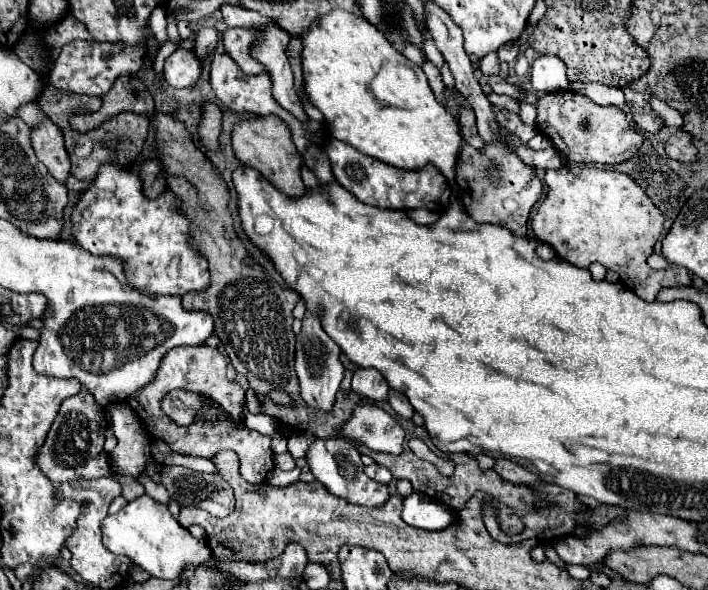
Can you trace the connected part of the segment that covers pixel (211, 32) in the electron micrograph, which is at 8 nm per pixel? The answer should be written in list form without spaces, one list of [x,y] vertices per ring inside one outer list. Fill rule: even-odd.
[[[202,27],[196,37],[196,43],[194,43],[194,51],[198,53],[198,57],[206,57],[208,53],[212,53],[216,49],[218,37],[220,37],[220,33],[214,27]]]

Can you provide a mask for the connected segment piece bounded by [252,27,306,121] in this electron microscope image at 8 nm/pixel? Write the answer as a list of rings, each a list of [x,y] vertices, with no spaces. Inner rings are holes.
[[[270,27],[266,33],[258,33],[258,41],[252,45],[252,57],[266,65],[266,71],[274,83],[274,97],[276,101],[288,109],[298,119],[306,119],[298,93],[294,91],[294,77],[290,71],[290,63],[286,57],[290,35],[278,27]]]

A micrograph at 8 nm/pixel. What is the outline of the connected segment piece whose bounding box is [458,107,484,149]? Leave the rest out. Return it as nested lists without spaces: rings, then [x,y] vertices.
[[[460,107],[458,109],[458,123],[462,127],[462,135],[464,135],[466,143],[476,147],[476,149],[482,149],[484,141],[476,131],[476,115],[474,115],[474,111],[468,109],[468,107]]]

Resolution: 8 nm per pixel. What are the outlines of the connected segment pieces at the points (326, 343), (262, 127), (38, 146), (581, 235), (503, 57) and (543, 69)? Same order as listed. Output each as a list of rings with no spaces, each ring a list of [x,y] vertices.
[[[306,311],[304,319],[302,319],[302,331],[296,339],[296,355],[294,355],[294,369],[296,369],[296,377],[300,383],[300,397],[302,401],[318,411],[330,413],[338,387],[344,379],[344,365],[340,363],[340,347],[326,335],[326,331],[322,329],[318,315]]]
[[[274,115],[250,117],[250,119],[236,123],[236,127],[232,131],[232,149],[236,153],[236,159],[242,165],[248,165],[248,167],[260,171],[282,193],[286,193],[290,197],[298,197],[298,195],[306,193],[306,187],[300,179],[302,157],[292,143],[288,125],[280,117],[274,117]]]
[[[46,121],[44,125],[32,129],[32,145],[38,161],[46,165],[48,173],[56,181],[66,183],[70,175],[70,157],[64,149],[62,131],[52,121]]]
[[[586,165],[550,169],[544,181],[548,195],[532,217],[532,229],[534,235],[552,245],[562,259],[584,269],[592,263],[602,263],[606,269],[616,271],[622,283],[648,303],[654,301],[664,287],[692,285],[690,273],[682,267],[662,271],[648,267],[646,259],[654,253],[654,245],[660,239],[664,215],[630,177],[614,169]]]
[[[508,43],[508,45],[504,45],[502,49],[498,49],[498,57],[500,57],[500,61],[506,61],[506,63],[516,61],[518,53],[520,53],[518,43]]]
[[[554,55],[538,57],[530,69],[530,81],[532,81],[534,91],[538,91],[538,93],[566,91],[568,79],[566,79],[564,61],[560,57],[554,57]]]

